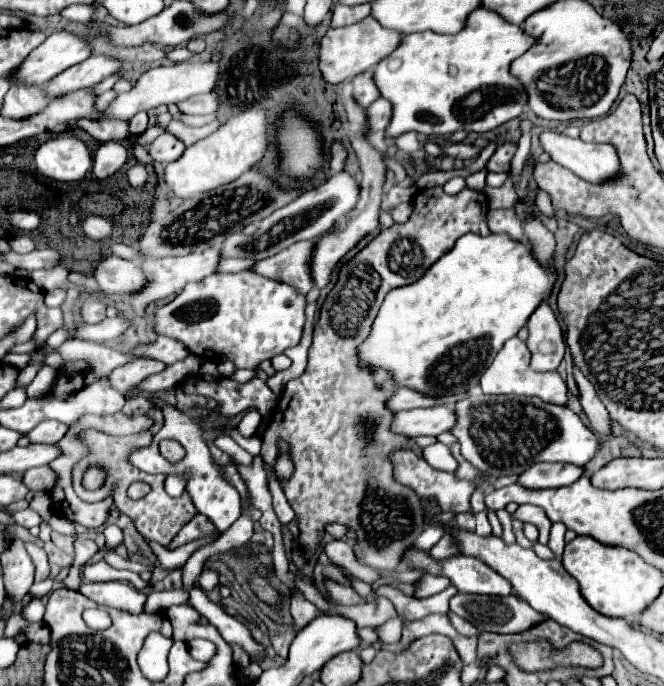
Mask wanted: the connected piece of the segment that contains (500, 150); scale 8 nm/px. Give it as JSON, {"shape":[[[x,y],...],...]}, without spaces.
{"shape":[[[505,142],[505,144],[498,145],[493,156],[489,159],[486,169],[489,172],[509,172],[515,152],[517,152],[515,142]]]}

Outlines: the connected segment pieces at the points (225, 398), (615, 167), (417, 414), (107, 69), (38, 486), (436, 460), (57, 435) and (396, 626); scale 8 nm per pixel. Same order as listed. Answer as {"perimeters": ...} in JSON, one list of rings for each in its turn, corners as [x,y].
{"perimeters":[[[[191,376],[189,380],[183,382],[183,390],[191,394],[203,394],[215,398],[225,416],[235,416],[245,410],[257,410],[265,418],[275,410],[277,404],[277,396],[259,378],[239,384],[229,378],[205,382],[199,376]]],[[[543,132],[541,144],[557,164],[569,168],[589,184],[615,180],[621,172],[619,156],[611,144],[587,144],[557,132]]],[[[431,406],[417,410],[401,410],[393,414],[391,430],[413,440],[417,436],[439,436],[455,424],[451,406]]],[[[89,56],[87,60],[67,68],[53,80],[49,80],[43,90],[47,92],[47,98],[53,100],[53,96],[67,96],[67,92],[75,92],[79,88],[91,88],[99,84],[103,78],[115,74],[119,70],[119,62],[111,60],[107,56]]],[[[39,466],[39,468],[27,470],[23,474],[23,482],[25,482],[25,486],[29,490],[45,490],[45,492],[49,492],[57,482],[57,474],[49,466]]],[[[435,442],[427,448],[423,448],[423,458],[437,470],[447,470],[447,472],[455,472],[457,468],[457,460],[451,456],[449,448],[441,442]]],[[[41,422],[39,426],[35,426],[35,428],[27,434],[27,438],[29,438],[31,442],[57,444],[57,442],[67,434],[67,428],[69,428],[69,426],[65,426],[65,424],[61,424],[61,422]]],[[[391,618],[391,620],[387,620],[381,628],[379,628],[379,640],[381,642],[399,642],[401,640],[401,628],[403,628],[403,624],[401,624],[401,620],[399,618]]]]}

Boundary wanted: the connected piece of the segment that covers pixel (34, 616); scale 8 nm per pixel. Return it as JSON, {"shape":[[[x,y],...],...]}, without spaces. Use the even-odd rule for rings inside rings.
{"shape":[[[33,598],[29,604],[23,606],[21,616],[23,620],[31,620],[31,622],[41,622],[43,620],[43,612],[45,612],[45,604],[39,598]]]}

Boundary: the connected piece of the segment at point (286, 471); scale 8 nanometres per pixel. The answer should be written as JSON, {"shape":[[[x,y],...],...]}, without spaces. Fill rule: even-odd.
{"shape":[[[281,454],[281,456],[279,456],[279,460],[277,460],[277,464],[275,464],[275,470],[277,470],[277,474],[279,474],[281,478],[289,478],[289,476],[291,476],[293,464],[291,464],[291,460],[287,458],[287,454]]]}

